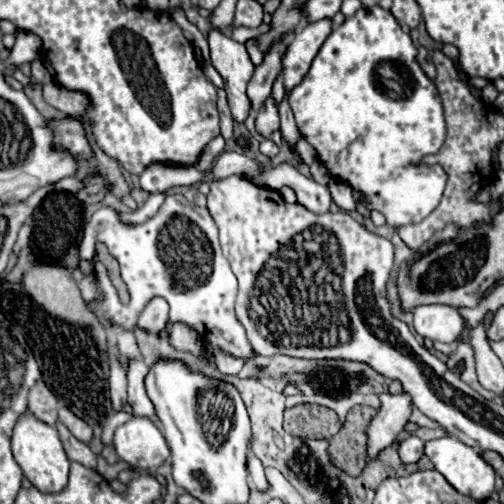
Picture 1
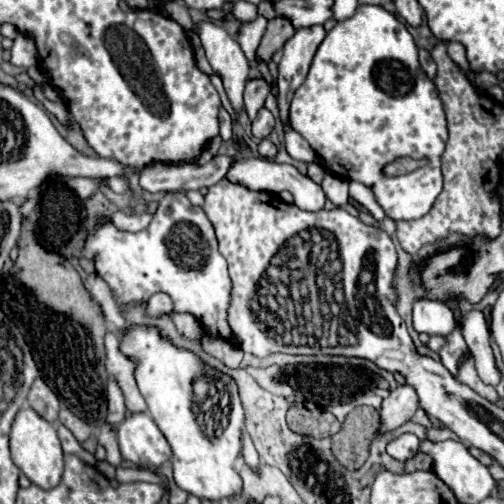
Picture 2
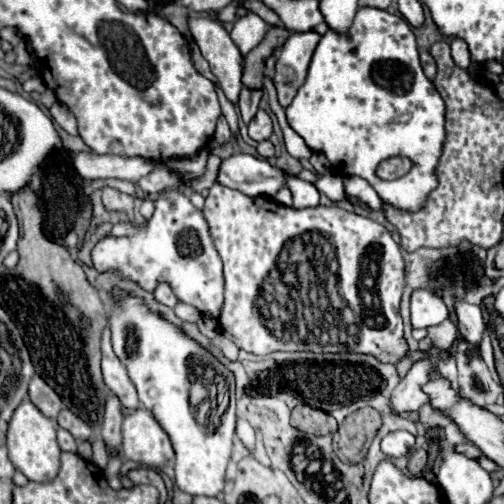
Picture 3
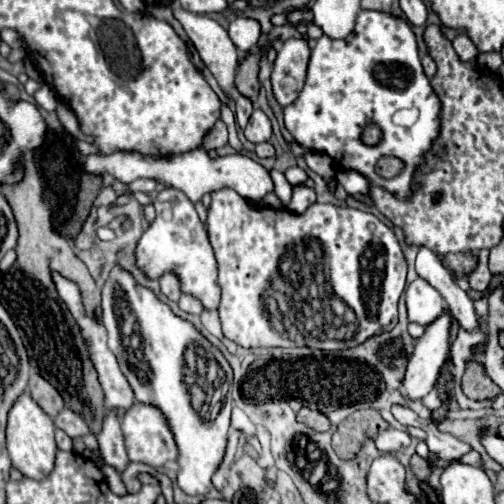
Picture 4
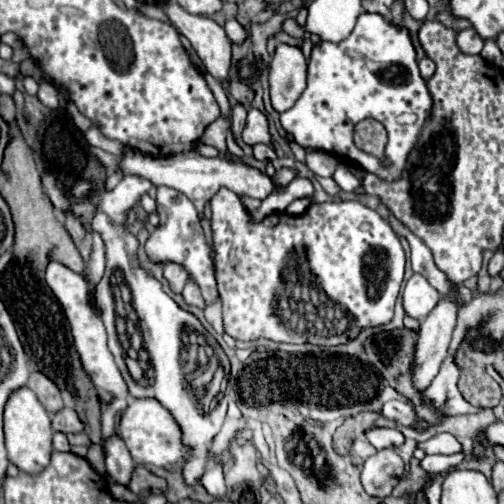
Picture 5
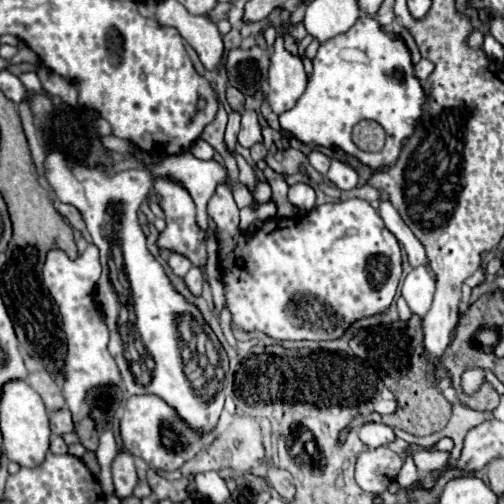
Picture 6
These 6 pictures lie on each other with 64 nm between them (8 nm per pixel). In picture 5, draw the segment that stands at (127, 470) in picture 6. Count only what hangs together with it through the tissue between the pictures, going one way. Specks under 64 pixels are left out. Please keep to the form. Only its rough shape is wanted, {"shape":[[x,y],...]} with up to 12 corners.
{"shape":[[122,438],[106,442],[106,472],[128,488],[136,462]]}

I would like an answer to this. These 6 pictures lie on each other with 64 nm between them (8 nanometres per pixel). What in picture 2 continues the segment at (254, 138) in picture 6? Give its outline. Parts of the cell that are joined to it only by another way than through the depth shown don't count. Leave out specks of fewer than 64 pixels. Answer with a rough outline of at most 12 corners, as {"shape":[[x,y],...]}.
{"shape":[[262,108],[252,122],[252,136],[262,140],[274,130],[274,116]]}

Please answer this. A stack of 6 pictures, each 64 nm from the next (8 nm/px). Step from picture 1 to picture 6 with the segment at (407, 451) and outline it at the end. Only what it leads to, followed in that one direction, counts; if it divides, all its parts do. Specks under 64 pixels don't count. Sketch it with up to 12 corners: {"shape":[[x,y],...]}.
{"shape":[[364,422],[356,428],[360,440],[370,448],[396,438],[382,422]]}

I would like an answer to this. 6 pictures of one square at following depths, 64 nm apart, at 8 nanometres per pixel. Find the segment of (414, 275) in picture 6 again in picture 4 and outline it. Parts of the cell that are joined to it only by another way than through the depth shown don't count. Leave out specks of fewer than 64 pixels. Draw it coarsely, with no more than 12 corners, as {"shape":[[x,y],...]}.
{"shape":[[422,278],[406,286],[408,318],[426,326],[444,310]]}

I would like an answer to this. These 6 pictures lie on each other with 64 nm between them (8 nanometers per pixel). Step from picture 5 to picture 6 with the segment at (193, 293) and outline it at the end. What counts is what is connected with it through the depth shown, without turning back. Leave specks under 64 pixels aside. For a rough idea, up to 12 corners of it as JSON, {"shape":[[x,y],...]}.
{"shape":[[192,266],[184,276],[186,286],[194,292],[202,292],[204,276],[200,268]]}

